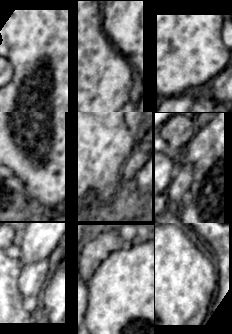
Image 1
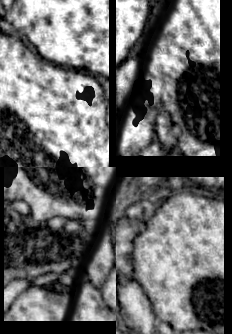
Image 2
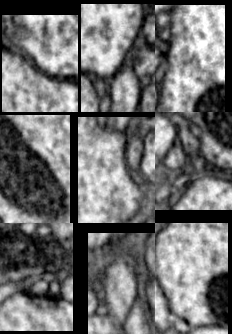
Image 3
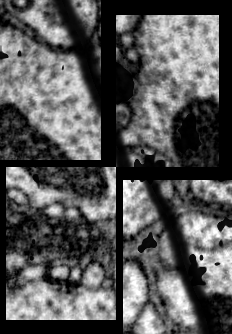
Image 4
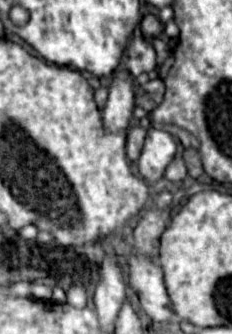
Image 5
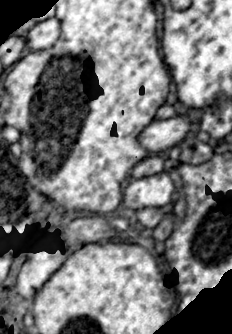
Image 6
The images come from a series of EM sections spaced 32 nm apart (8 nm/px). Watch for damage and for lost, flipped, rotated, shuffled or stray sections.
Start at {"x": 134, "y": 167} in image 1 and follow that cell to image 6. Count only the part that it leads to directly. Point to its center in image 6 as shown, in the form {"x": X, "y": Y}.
{"x": 154, "y": 165}

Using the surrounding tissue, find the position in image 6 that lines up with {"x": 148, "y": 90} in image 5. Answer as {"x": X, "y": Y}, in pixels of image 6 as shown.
{"x": 197, "y": 147}

